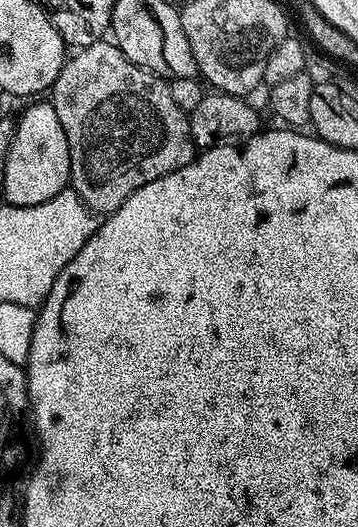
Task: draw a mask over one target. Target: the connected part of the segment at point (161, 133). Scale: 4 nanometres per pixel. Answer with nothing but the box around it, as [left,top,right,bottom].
[51,41,193,216]

